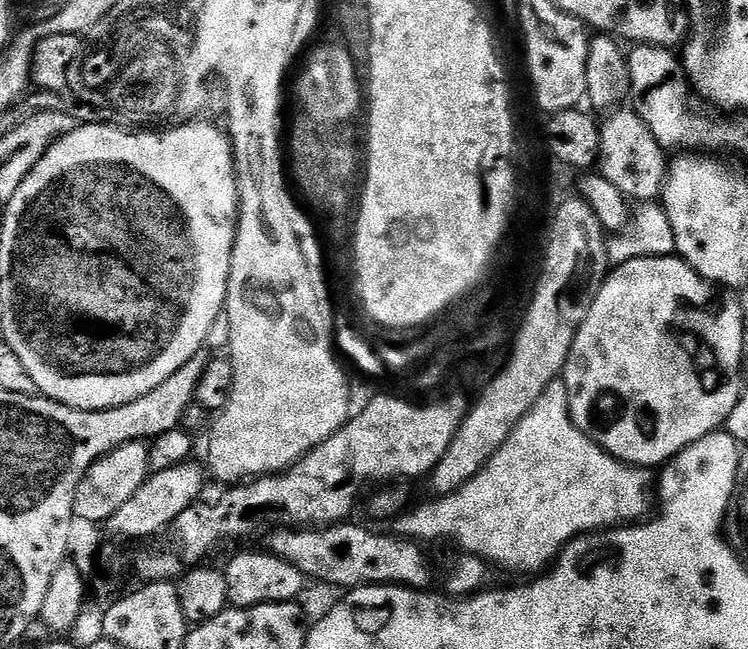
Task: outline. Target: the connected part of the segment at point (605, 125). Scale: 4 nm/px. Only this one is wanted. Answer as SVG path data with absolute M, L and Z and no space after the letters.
M621 106L605 115L600 124L599 175L614 182L632 202L656 202L661 199L670 163L665 149L650 134L646 122L631 107Z

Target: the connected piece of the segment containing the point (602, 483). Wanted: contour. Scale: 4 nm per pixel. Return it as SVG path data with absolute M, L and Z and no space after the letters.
M556 379L548 386L545 392L536 402L529 412L518 422L516 428L509 437L506 438L505 444L490 457L484 468L470 482L466 482L456 492L451 492L445 496L436 496L428 500L425 504L417 506L413 512L409 510L401 511L400 515L395 517L390 524L391 535L400 537L401 540L415 540L425 542L424 540L457 540L461 544L463 551L469 556L481 556L487 560L489 565L505 568L508 572L532 572L528 574L540 574L545 571L555 561L556 557L566 547L566 545L575 538L583 536L586 532L598 532L617 526L628 526L633 522L640 522L649 515L648 507L653 507L654 496L648 493L648 487L654 484L654 476L651 471L635 467L631 464L624 464L620 460L615 460L606 450L602 450L590 437L582 430L578 430L572 423L572 415L568 409L568 391L564 385L563 379Z

